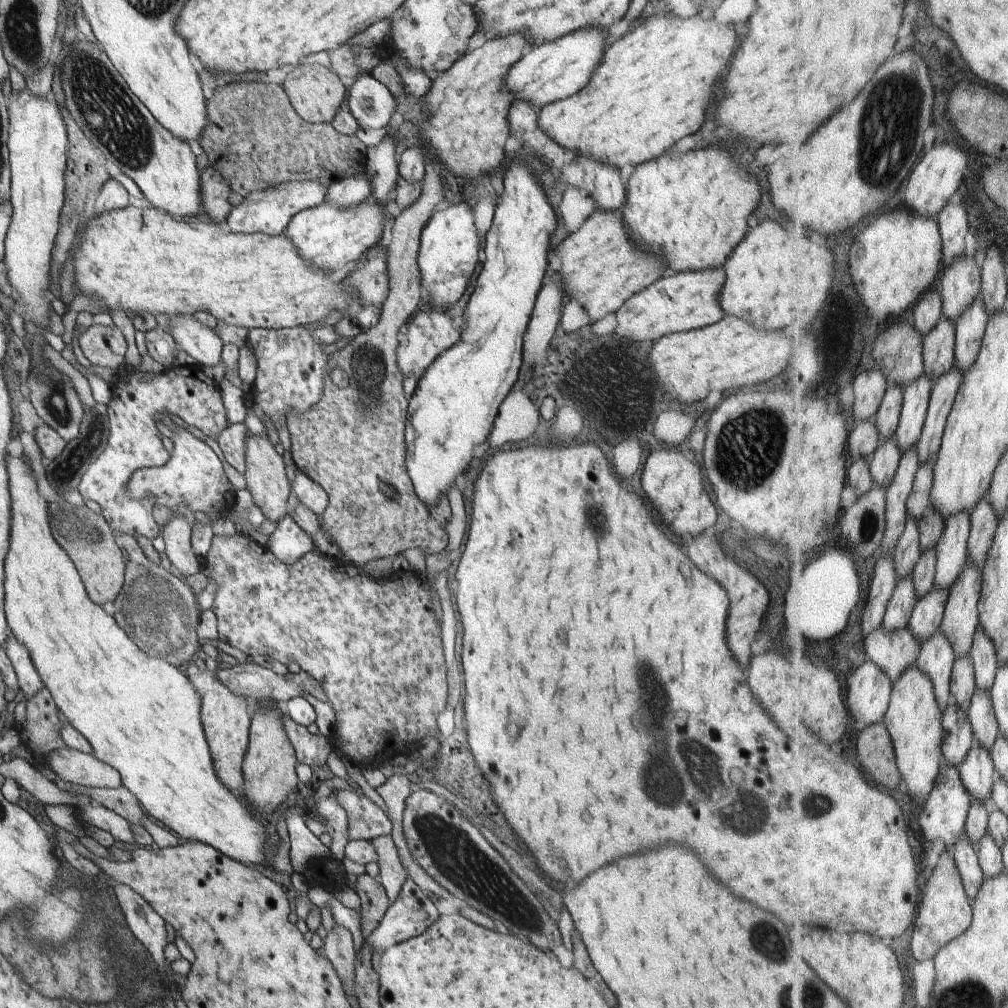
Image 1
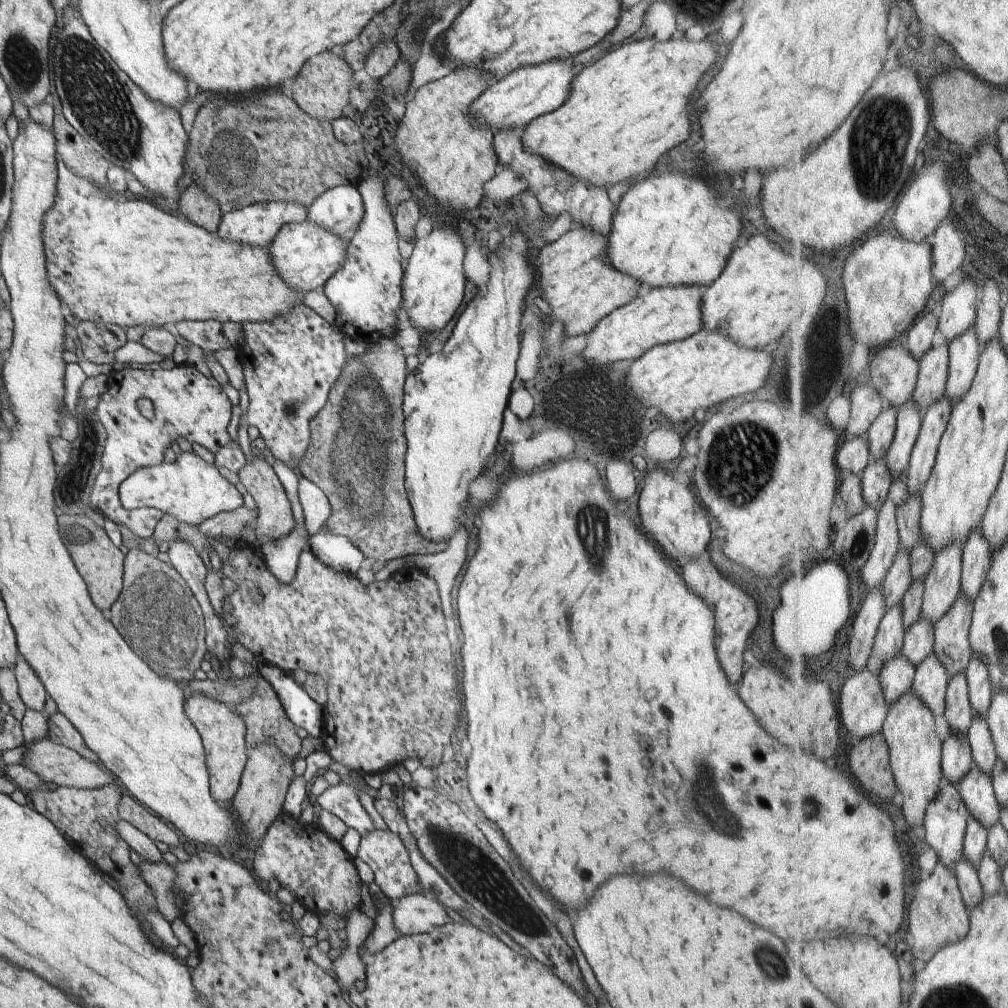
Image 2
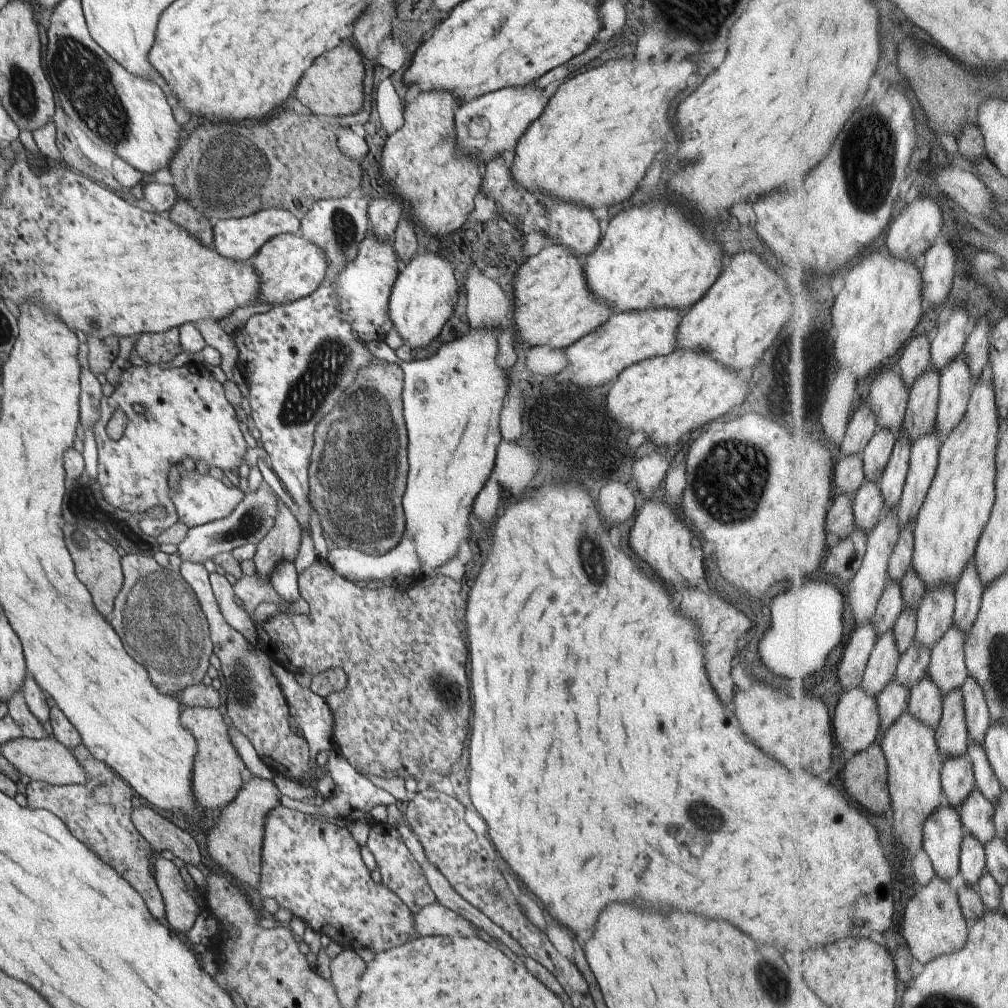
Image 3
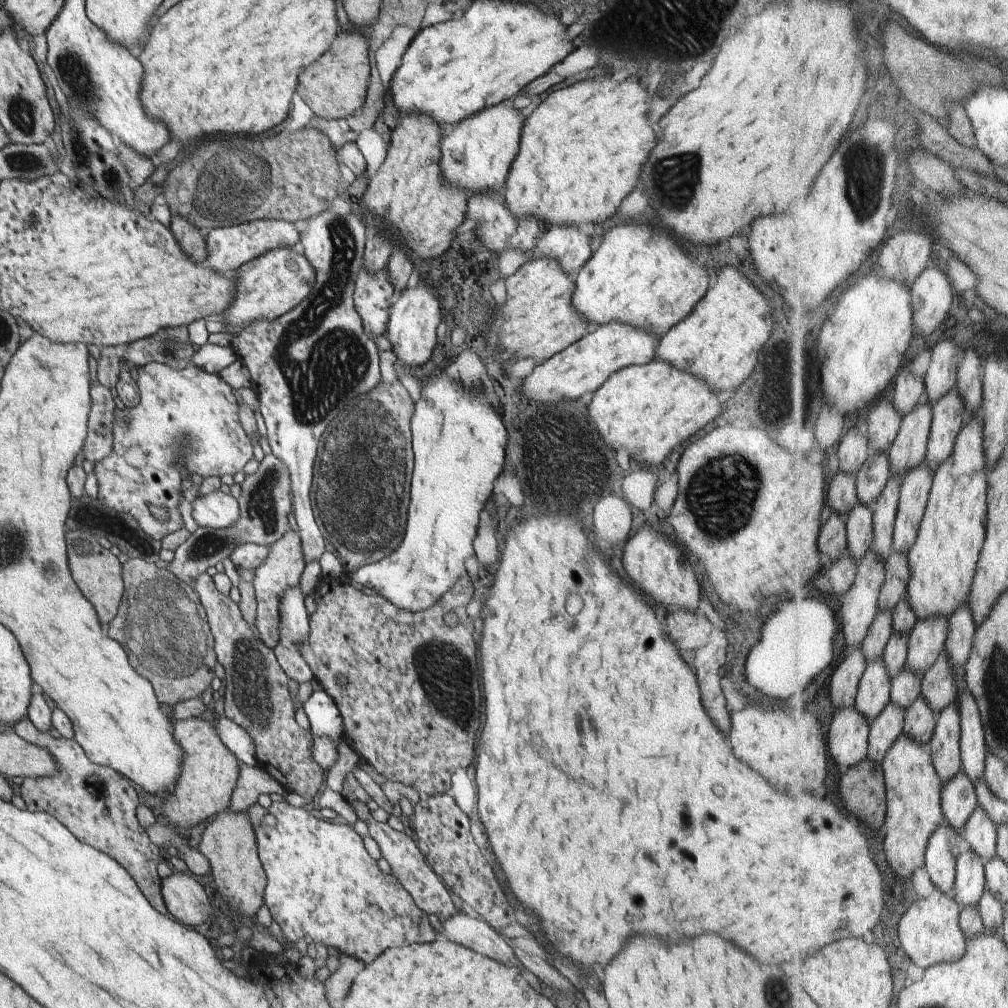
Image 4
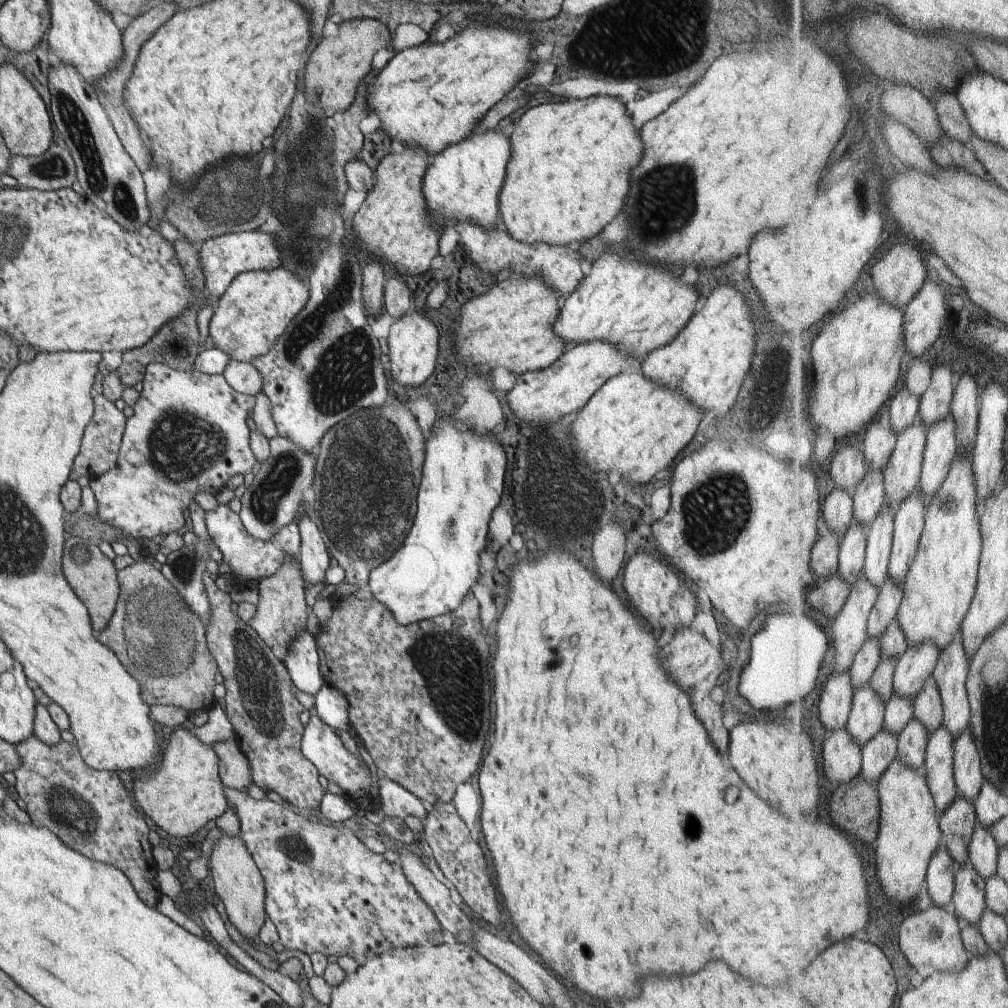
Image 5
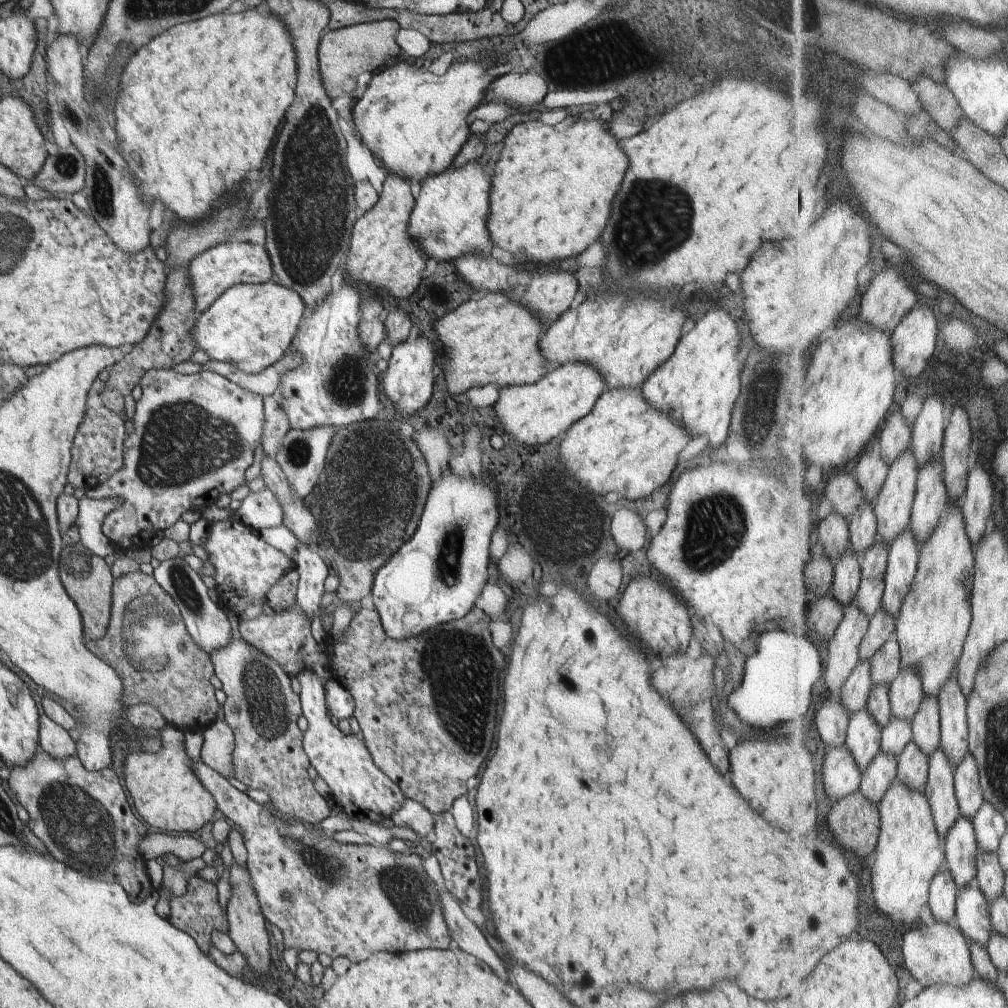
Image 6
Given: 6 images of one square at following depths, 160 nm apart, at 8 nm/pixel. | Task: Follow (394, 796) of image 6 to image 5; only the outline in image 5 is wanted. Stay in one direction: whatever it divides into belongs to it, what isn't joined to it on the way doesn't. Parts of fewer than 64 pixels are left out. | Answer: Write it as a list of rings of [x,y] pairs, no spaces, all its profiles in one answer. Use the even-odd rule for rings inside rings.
[[[306,630],[290,644],[283,662],[288,674],[298,690],[316,696],[325,680],[319,669],[319,654],[315,638]],[[313,707],[310,715],[310,720],[305,726],[305,731],[301,740],[301,751],[303,755],[319,770],[319,774],[322,774],[326,781],[334,782],[340,786],[344,797],[349,797],[350,802],[354,802],[358,807],[369,811],[369,813],[375,817],[372,812],[372,772],[368,769],[368,766],[360,760],[358,756],[350,753],[343,745],[342,739],[339,737],[338,732],[335,731],[331,726],[324,723],[323,720],[318,716],[317,710]]]

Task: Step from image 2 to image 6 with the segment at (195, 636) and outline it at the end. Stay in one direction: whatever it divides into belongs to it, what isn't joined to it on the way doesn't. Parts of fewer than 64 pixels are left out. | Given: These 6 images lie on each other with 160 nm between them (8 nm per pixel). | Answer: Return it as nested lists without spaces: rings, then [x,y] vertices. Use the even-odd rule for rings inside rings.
[[[140,570],[115,578],[111,593],[111,619],[107,633],[97,641],[86,642],[86,648],[120,675],[123,691],[119,699],[123,706],[152,705],[168,724],[182,730],[183,734],[184,731],[203,730],[216,721],[219,704],[214,696],[216,689],[210,683],[215,674],[211,656],[191,639],[174,599],[155,581],[153,575]]]

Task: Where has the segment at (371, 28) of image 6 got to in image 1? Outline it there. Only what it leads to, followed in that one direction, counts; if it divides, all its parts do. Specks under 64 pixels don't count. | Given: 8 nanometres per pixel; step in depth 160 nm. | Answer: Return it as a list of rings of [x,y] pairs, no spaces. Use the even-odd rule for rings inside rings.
[[[302,62],[297,68],[294,68],[287,74],[284,90],[299,116],[306,122],[316,124],[331,123],[346,96],[346,89],[340,77],[330,68],[319,63],[303,64]]]

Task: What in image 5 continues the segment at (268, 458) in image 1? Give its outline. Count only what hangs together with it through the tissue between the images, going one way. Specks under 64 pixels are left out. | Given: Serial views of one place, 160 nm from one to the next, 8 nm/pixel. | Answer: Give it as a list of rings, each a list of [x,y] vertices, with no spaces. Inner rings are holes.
[[[287,555],[275,575],[262,579],[256,585],[260,591],[260,602],[249,625],[273,650],[276,658],[282,662],[288,654],[289,644],[303,631],[306,631],[306,620],[308,620],[310,607],[304,597],[304,586],[298,560],[294,561]]]

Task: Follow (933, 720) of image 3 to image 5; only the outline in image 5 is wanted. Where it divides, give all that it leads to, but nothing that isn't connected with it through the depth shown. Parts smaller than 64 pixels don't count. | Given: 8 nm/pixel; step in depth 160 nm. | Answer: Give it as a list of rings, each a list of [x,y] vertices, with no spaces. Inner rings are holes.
[[[915,718],[901,734],[899,758],[909,767],[922,771],[928,760],[931,738],[931,730]]]

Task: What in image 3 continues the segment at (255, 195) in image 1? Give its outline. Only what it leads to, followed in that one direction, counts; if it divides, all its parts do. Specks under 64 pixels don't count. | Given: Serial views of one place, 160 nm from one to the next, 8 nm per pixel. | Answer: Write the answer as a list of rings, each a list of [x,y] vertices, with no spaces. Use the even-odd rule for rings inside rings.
[[[272,208],[256,211],[239,219],[222,219],[214,226],[214,250],[227,259],[249,261],[266,242],[281,234],[300,232],[300,219],[284,209]]]

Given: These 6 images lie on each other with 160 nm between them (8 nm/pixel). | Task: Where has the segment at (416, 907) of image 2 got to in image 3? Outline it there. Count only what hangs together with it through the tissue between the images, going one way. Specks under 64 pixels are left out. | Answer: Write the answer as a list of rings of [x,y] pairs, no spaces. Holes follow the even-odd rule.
[[[440,903],[425,906],[413,917],[414,930],[422,937],[478,937],[475,925]]]

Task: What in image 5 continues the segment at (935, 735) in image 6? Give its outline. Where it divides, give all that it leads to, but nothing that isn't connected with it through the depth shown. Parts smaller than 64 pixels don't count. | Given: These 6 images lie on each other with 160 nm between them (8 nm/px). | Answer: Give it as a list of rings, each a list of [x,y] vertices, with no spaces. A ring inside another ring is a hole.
[[[932,675],[924,690],[917,696],[916,718],[923,722],[934,734],[945,726],[945,702],[936,677]]]

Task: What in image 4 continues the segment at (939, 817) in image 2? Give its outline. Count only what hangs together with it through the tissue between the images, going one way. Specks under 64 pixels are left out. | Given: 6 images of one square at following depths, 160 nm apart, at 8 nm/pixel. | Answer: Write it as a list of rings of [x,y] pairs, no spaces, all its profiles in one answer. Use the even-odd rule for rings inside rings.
[[[950,825],[942,827],[932,837],[927,867],[938,889],[946,894],[955,889],[960,857],[971,850],[971,842]]]

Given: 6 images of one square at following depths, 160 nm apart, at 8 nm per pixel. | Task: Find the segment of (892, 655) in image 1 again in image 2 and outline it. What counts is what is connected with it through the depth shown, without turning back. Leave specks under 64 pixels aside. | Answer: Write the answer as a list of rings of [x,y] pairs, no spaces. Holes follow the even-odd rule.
[[[904,654],[886,665],[881,679],[887,699],[891,704],[897,703],[902,700],[902,697],[913,692],[918,670],[918,665],[912,663]]]

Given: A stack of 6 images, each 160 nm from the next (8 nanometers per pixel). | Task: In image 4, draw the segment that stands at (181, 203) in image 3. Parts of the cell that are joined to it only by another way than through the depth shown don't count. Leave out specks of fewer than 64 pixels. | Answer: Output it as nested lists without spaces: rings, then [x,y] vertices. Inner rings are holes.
[[[180,215],[172,216],[169,228],[184,254],[187,254],[195,263],[202,263],[206,260],[205,232],[201,232],[195,226],[192,226]]]

